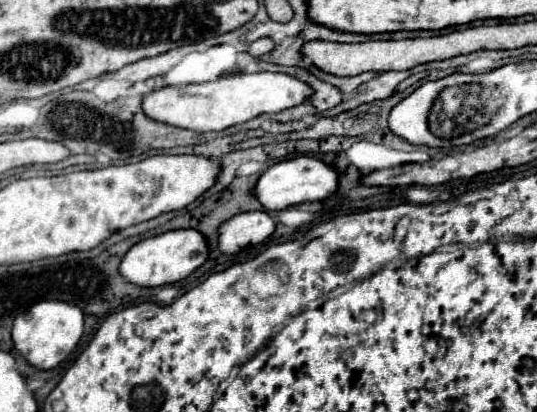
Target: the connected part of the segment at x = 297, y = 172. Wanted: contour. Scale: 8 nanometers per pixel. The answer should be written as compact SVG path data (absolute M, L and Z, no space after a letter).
M299 155L295 159L285 159L275 165L271 165L255 183L253 195L259 199L259 203L267 211L283 211L293 205L301 205L307 201L321 201L335 193L337 189L337 173L323 161L309 157L309 155Z

